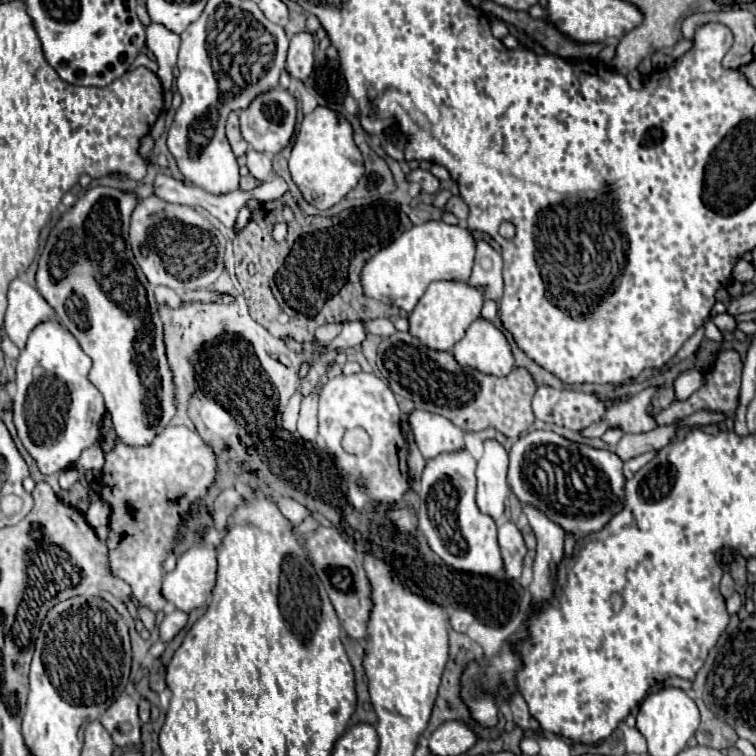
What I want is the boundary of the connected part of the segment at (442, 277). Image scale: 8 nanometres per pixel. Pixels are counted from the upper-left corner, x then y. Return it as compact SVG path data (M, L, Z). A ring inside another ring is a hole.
M428 221L428 223L414 225L412 229L404 231L388 247L384 247L376 255L372 255L362 267L360 283L362 283L362 291L366 297L410 313L432 281L468 281L472 265L474 265L474 239L472 239L470 231L462 229L462 227L446 225L444 221Z

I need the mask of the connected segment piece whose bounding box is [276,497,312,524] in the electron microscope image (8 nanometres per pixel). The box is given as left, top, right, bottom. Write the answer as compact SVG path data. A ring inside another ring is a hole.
M276 497L276 501L278 501L278 507L281 513L294 524L301 523L306 517L311 516L312 514L310 510L293 499Z

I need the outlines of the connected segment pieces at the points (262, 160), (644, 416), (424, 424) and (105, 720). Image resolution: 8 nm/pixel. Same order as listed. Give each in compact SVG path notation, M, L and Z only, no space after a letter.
M250 149L246 153L246 165L250 169L250 175L256 179L256 183L266 183L268 177L272 175L272 159L266 153L258 153L254 149Z
M644 389L642 393L630 397L624 403L614 405L602 419L598 419L596 423L592 423L590 427L582 429L580 435L582 437L600 437L606 429L618 425L622 427L624 433L646 433L656 429L656 421L646 413L652 395L656 393L656 389Z
M418 409L410 413L408 419L418 449L426 459L434 459L440 453L456 453L464 449L464 433L446 417Z
M130 695L116 699L100 717L100 723L110 733L112 741L118 747L138 745L140 743L140 719L138 719L138 701Z

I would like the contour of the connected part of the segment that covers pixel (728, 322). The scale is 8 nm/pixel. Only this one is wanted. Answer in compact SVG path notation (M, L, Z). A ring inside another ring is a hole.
M720 313L720 315L716 315L714 319L712 319L714 323L716 323L716 327L720 329L720 331L724 331L724 333L732 333L734 329L736 329L736 319L734 317L730 317L730 315L726 315L726 313Z

